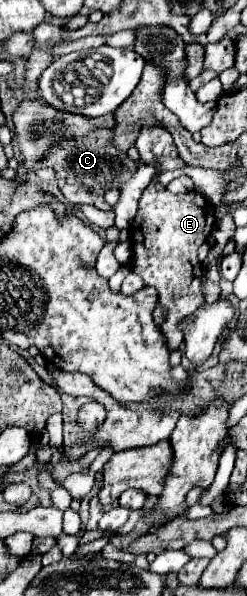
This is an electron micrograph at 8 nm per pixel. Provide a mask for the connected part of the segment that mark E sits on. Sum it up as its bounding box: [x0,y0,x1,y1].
[132,183,216,349]

